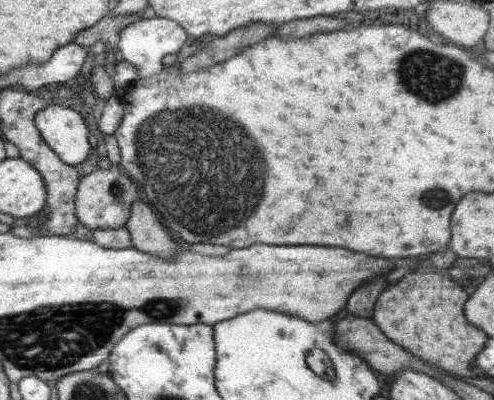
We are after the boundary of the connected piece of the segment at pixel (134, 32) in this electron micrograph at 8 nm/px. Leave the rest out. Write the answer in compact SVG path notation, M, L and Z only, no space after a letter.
M157 16L153 18L140 18L137 21L131 22L120 33L116 47L121 51L124 60L135 66L138 73L135 80L143 79L144 77L151 77L159 73L164 67L161 59L165 55L171 55L171 53L177 54L181 47L183 47L187 35L188 33L181 25L176 21L171 21L171 19Z

